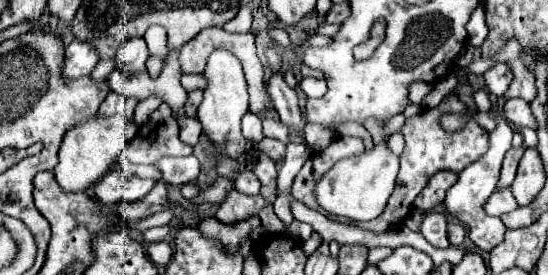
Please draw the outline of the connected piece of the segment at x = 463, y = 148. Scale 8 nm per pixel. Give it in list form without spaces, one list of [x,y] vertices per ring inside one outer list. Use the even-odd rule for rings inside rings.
[[[451,93],[441,101],[441,105],[437,105],[433,109],[423,109],[421,115],[409,117],[405,121],[405,125],[401,127],[401,135],[405,139],[405,149],[399,157],[401,167],[399,167],[395,191],[391,193],[391,199],[389,199],[383,215],[379,215],[379,219],[358,224],[365,231],[373,231],[377,235],[403,225],[403,221],[411,215],[411,205],[413,205],[415,197],[419,195],[419,191],[429,183],[429,179],[437,171],[441,171],[441,169],[461,171],[463,167],[467,167],[469,163],[479,159],[479,155],[483,155],[483,151],[487,151],[487,135],[489,133],[477,125],[471,109],[465,103],[461,103],[455,93]],[[441,113],[463,113],[465,115],[465,127],[459,131],[445,131],[441,127]]]

